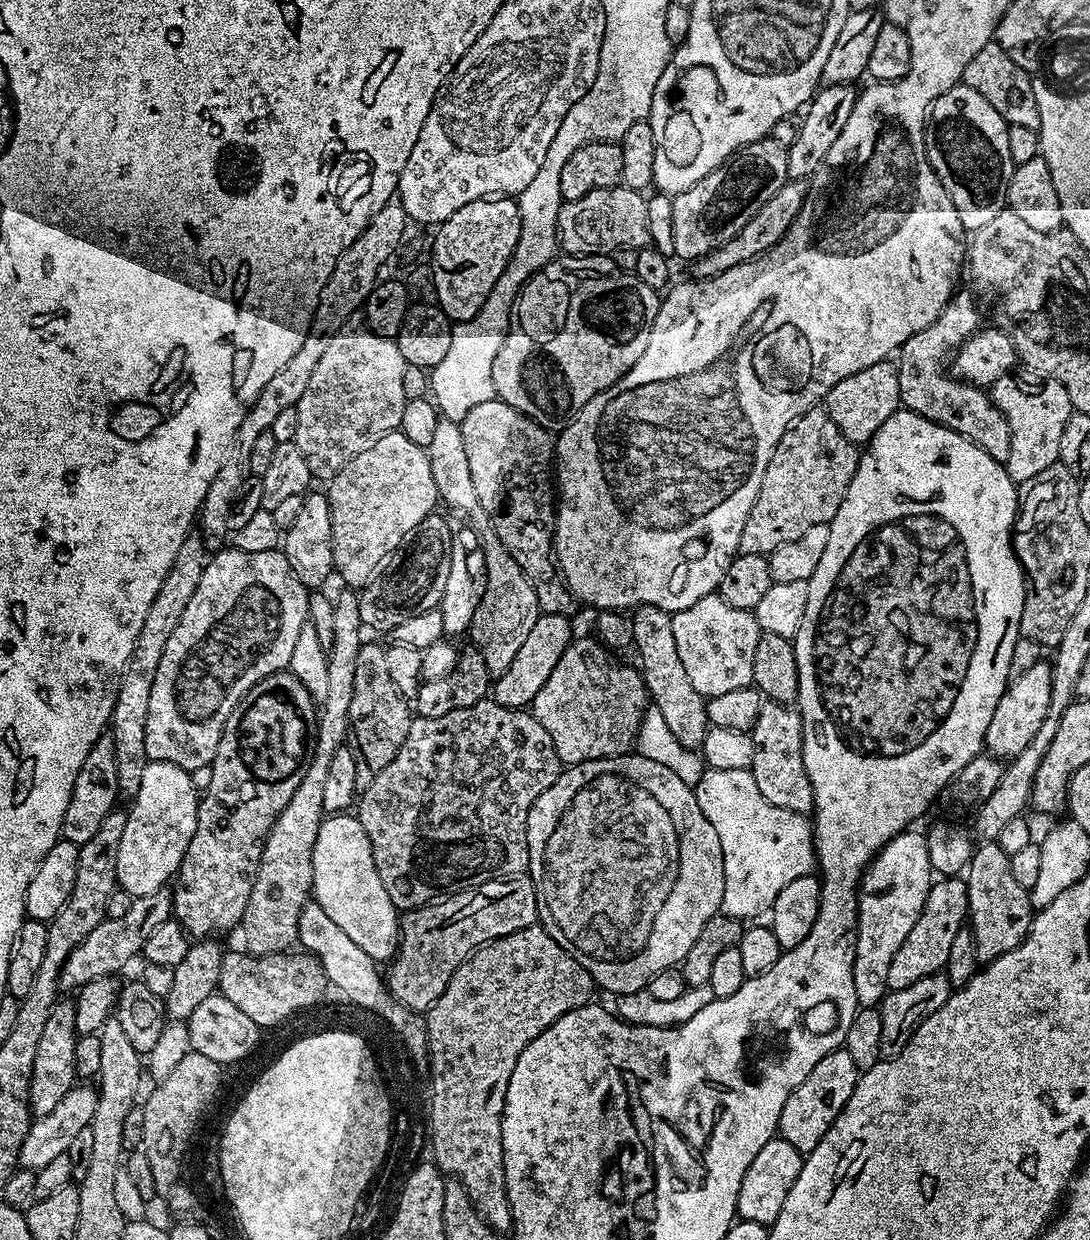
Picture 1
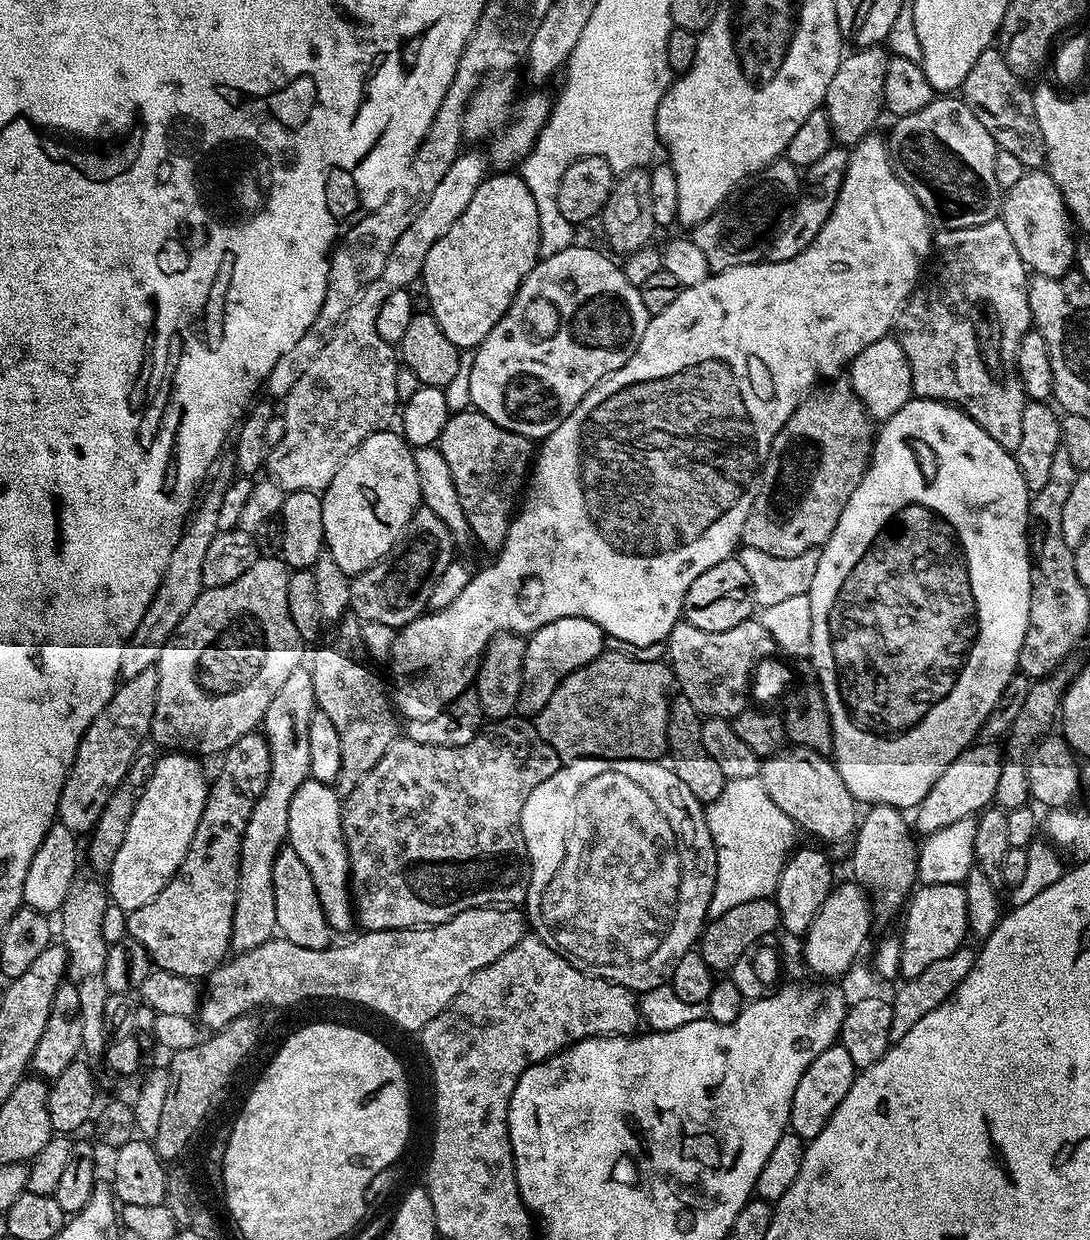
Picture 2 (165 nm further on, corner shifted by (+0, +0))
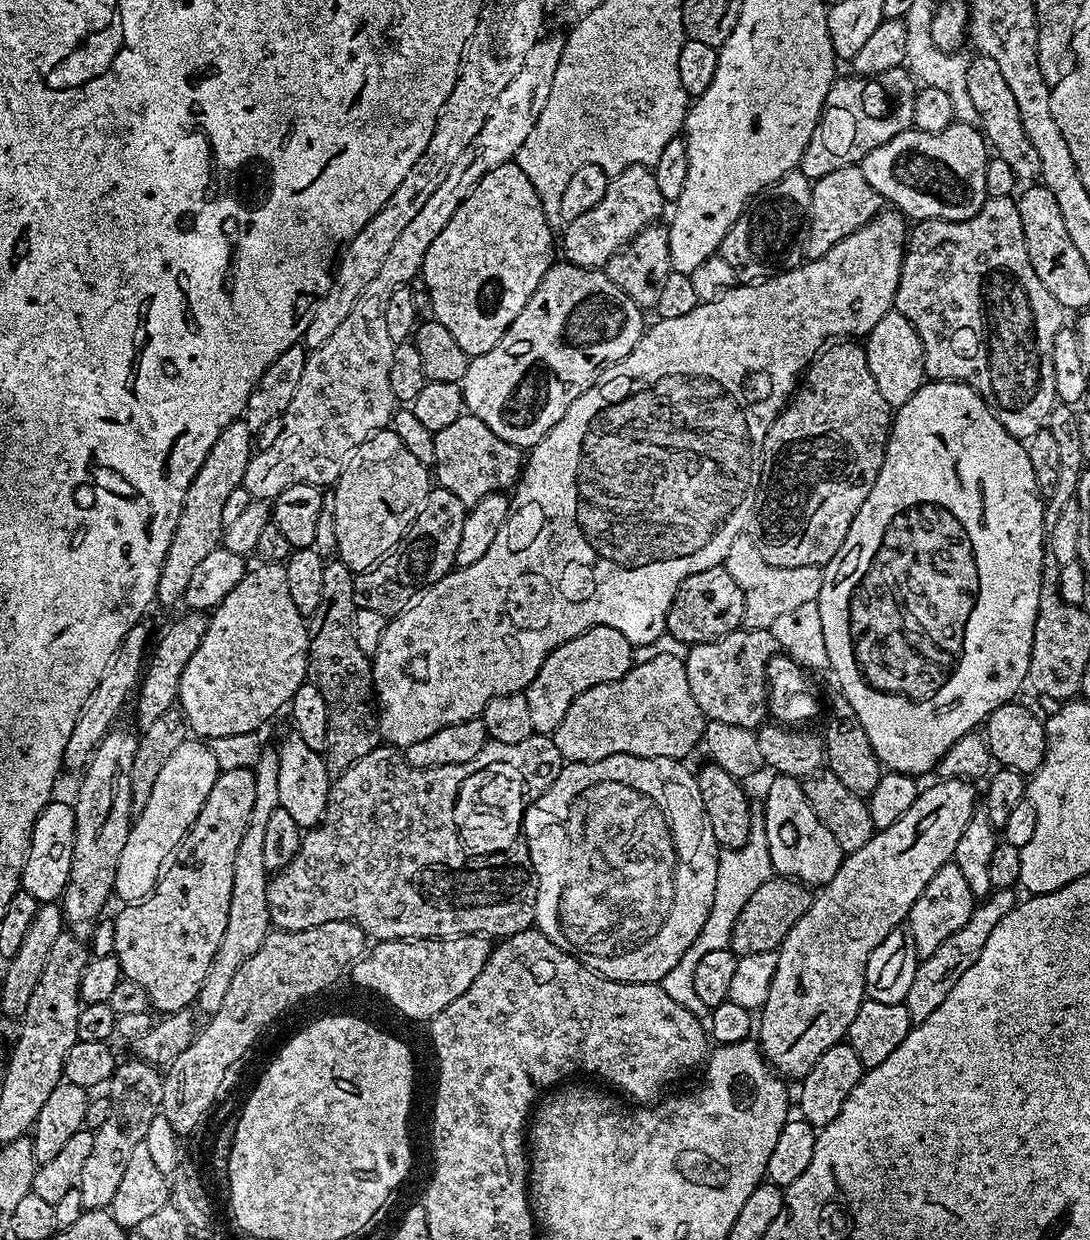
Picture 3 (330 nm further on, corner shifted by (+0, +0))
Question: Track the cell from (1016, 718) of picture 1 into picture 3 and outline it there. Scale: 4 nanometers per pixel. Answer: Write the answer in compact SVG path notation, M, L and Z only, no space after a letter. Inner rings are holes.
M940 778L937 781L937 784L930 785L925 792L923 789L917 795L915 802L910 806L910 810L906 810L906 814L902 814L902 818L898 818L898 822L894 822L889 828L873 831L872 836L866 842L866 846L845 855L844 861L840 863L838 874L834 874L834 878L830 878L830 882L823 885L815 893L810 910L806 910L806 914L802 914L802 918L798 918L798 922L794 922L790 934L786 934L786 938L781 942L776 958L774 978L770 982L770 994L766 998L763 1008L759 1009L758 1012L758 1043L760 1050L764 1054L764 1059L772 1065L773 1069L781 1077L796 1076L795 1078L803 1078L812 1069L814 1062L818 1062L818 1058L822 1058L822 1054L826 1054L826 1050L830 1050L830 1046L841 1043L847 1037L850 1022L854 1022L854 1014L858 1014L860 1003L866 998L864 975L866 974L870 954L895 928L901 927L907 921L914 902L918 902L918 894L922 894L922 890L926 890L926 882L930 882L930 878L934 878L934 874L938 874L938 870L943 864L947 864L952 860L954 850L958 846L958 838L962 838L962 830L966 830L966 822L970 822L973 812L977 811L978 792L975 792L972 789L975 787L966 780L945 780Z

